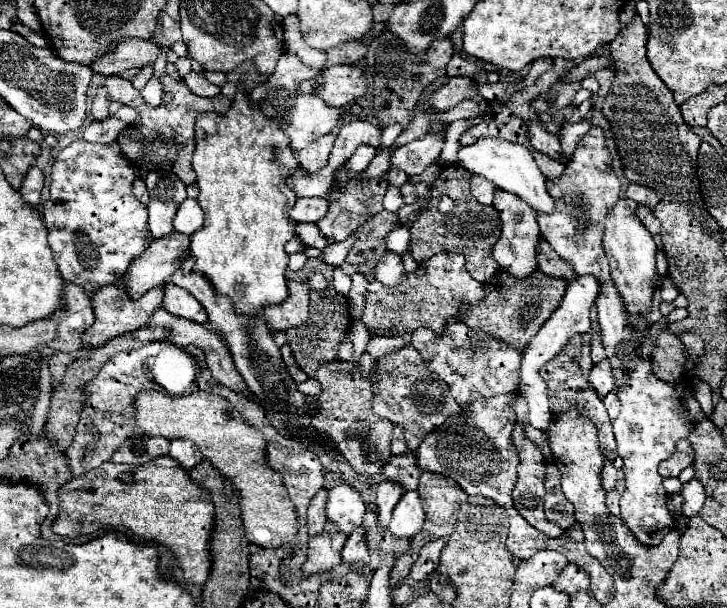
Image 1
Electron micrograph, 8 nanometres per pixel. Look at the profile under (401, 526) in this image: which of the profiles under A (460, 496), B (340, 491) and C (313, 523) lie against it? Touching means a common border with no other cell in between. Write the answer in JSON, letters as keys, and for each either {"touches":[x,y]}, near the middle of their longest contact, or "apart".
{"A":{"touches":[424,514]},"B":"apart","C":"apart"}

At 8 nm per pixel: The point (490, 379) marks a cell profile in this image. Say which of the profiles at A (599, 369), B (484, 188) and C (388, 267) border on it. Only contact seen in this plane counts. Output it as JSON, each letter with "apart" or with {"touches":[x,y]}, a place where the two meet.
{"A":"apart","B":"apart","C":"apart"}

